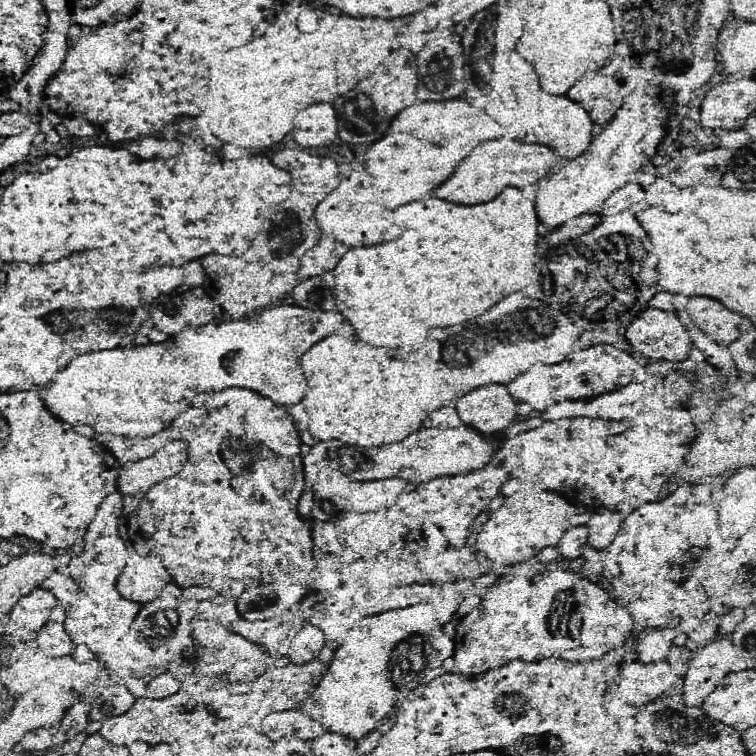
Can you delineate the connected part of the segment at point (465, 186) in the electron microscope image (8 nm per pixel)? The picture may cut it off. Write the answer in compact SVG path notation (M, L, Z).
M500 136L500 138L478 144L458 164L454 174L436 188L434 194L440 200L454 202L454 204L466 204L466 206L484 204L484 202L494 200L506 186L514 186L514 188L536 186L540 182L540 178L550 172L554 162L556 162L556 154L546 146L526 144L526 142L518 142L518 140Z

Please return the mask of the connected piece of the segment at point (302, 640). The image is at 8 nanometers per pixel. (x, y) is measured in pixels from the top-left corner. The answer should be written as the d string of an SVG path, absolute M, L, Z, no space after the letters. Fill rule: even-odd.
M306 624L292 638L290 658L292 658L292 662L298 662L298 664L310 662L310 660L318 658L322 646L324 646L324 634L322 634L322 630L318 630L312 624Z

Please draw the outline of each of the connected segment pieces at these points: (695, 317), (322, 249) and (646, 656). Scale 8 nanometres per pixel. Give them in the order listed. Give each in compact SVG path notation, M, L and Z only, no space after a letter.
M694 296L688 300L686 310L696 328L720 346L730 346L730 342L740 338L740 330L736 324L738 316L720 302L706 296Z
M322 236L320 242L316 246L312 246L310 250L306 250L306 254L302 256L302 264L298 270L300 278L308 278L308 276L316 276L316 274L326 274L332 272L340 258L348 252L350 246L336 242L328 236Z
M672 628L648 629L647 634L639 640L636 646L638 658L642 662L654 662L654 660L666 660L668 650L672 648L672 642L676 638L676 630Z

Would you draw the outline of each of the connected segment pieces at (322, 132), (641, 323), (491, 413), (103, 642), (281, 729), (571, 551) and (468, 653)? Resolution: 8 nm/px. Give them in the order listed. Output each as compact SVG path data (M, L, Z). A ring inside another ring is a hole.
M314 104L294 120L294 140L304 148L316 148L336 138L336 110L332 104Z
M646 308L638 314L638 318L630 324L626 330L626 342L644 358L648 360L668 360L668 362L682 362L688 358L690 350L694 348L694 342L688 334L688 330L680 324L680 320L664 310L658 308Z
M488 384L462 396L454 404L454 410L468 428L480 434L496 434L514 418L514 404L516 400L506 386Z
M116 490L100 502L98 512L90 522L84 538L84 552L72 558L68 566L68 574L76 580L84 580L84 588L80 598L66 610L66 620L62 622L62 628L74 644L86 644L100 656L106 656L108 650L112 650L114 644L128 632L134 616L140 610L138 602L122 598L122 594L116 590L116 580L128 560L126 544L116 530L120 512L122 512L122 494Z
M280 710L280 712L272 712L262 720L262 732L272 740L280 740L286 730L294 724L296 720L296 710Z
M586 526L570 528L558 544L560 554L566 556L566 558L578 558L582 554L584 546L586 546L586 538L588 538L588 528Z
M550 570L536 580L528 580L522 576L514 576L494 584L482 602L472 608L472 612L462 620L468 622L464 632L464 644L454 654L456 668L464 674L478 674L490 668L504 666L508 662L540 662L550 658L560 658L570 664L582 664L604 656L624 644L634 628L634 618L626 610L626 606L618 604L606 588L598 582L588 582L576 572L566 570Z

